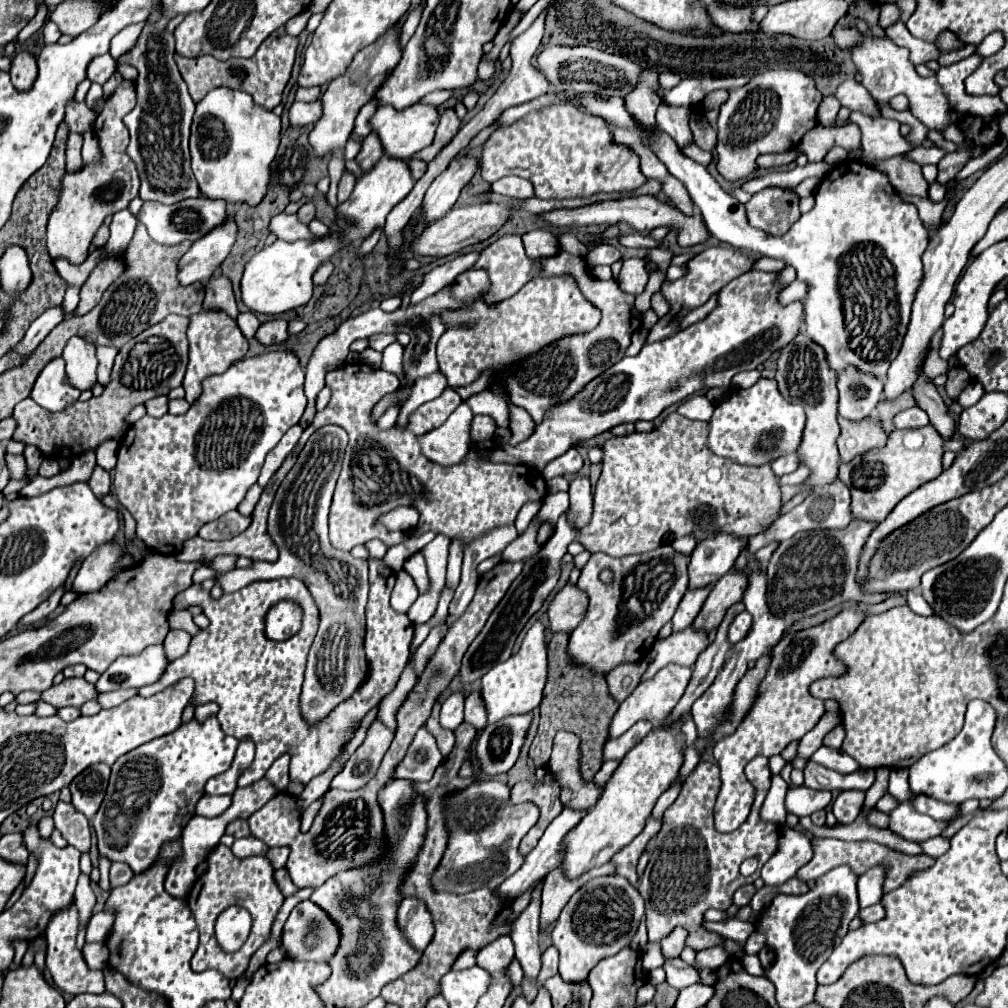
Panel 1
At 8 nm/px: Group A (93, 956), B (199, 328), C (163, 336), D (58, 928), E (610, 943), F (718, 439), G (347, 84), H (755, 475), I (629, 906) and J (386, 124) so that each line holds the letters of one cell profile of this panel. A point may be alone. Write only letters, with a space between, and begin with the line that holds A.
A
B
C
D
E I
F
G
H
J

